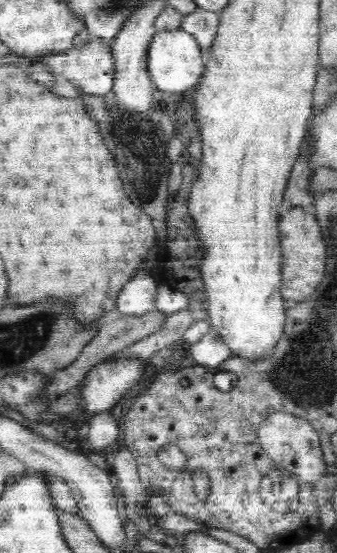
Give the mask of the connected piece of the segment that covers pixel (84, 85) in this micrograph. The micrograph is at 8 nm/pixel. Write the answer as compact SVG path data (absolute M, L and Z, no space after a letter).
M89 39L86 43L73 47L67 51L56 54L45 54L44 56L33 57L31 64L41 63L51 75L58 79L67 79L78 89L82 89L89 95L105 95L112 90L115 82L115 57L111 49L103 47L103 40Z

